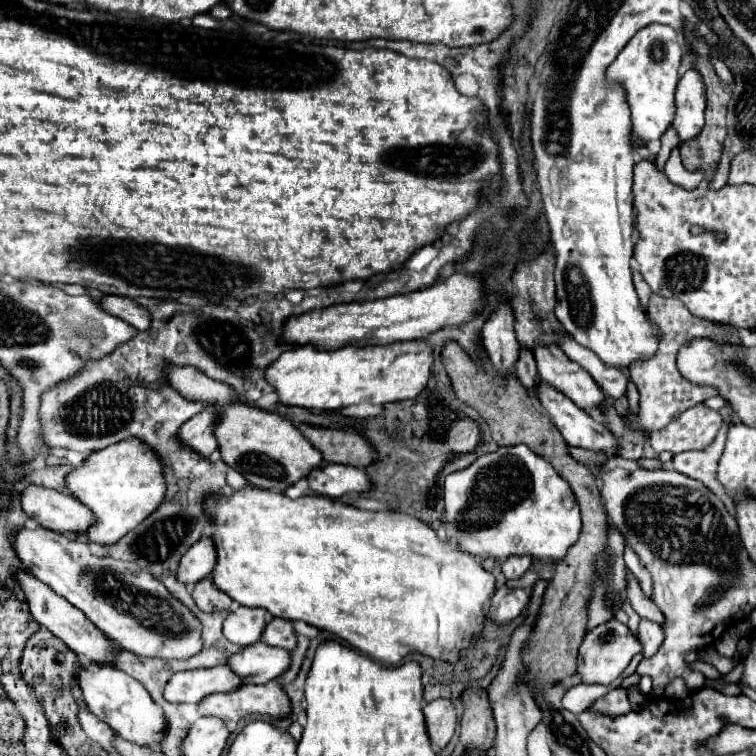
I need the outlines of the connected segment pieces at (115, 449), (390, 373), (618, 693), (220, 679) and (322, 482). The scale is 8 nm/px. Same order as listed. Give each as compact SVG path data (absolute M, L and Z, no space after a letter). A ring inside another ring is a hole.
M128 438L94 452L90 458L86 458L82 468L76 468L72 474L68 474L66 484L68 490L82 504L86 504L98 520L96 528L86 532L84 538L104 546L116 544L122 536L144 522L144 518L148 518L148 514L162 504L166 494L164 464L160 462L160 456L146 442L136 438Z
M424 340L392 342L384 346L344 346L336 350L318 350L316 346L298 346L280 354L268 368L266 380L276 388L282 404L302 408L340 410L352 404L388 404L416 398L428 384L434 368L432 346Z
M616 688L616 690L608 692L608 696L600 698L600 700L592 706L592 710L604 712L606 716L620 716L620 714L632 710L632 706L630 706L630 700L628 700L626 690L624 690L624 688Z
M200 668L190 672L178 672L168 680L164 688L164 698L168 702L188 702L198 704L202 698L216 694L216 692L234 692L244 682L228 668Z
M328 464L312 470L308 476L310 490L328 498L342 498L346 494L364 494L372 490L372 480L362 468L346 464Z

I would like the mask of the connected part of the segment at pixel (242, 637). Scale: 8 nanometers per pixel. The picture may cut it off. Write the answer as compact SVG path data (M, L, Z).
M240 606L238 610L230 612L224 620L224 636L240 646L256 644L264 632L268 618L262 608L246 608Z

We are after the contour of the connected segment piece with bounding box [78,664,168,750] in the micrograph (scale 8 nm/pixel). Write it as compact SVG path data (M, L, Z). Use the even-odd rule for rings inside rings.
M104 664L104 666L90 666L82 668L78 676L80 690L84 694L88 710L98 716L102 722L106 722L114 732L118 732L124 740L134 742L138 746L156 748L160 750L160 742L164 734L168 732L168 718L164 710L152 702L150 694L142 688L142 684L134 678L130 678L126 672Z

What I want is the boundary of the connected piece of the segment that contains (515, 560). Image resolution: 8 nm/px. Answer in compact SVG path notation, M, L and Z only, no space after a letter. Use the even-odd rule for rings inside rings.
M512 554L508 556L506 564L502 566L502 574L508 578L508 580L514 580L514 578L520 578L532 564L532 556L528 554Z

